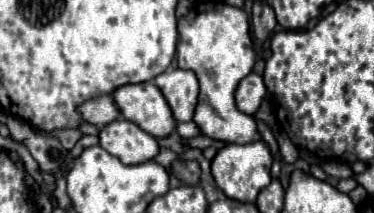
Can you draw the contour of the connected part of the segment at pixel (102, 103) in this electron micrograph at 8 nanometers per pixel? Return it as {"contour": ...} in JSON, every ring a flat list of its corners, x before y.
{"contour":[[100,95,96,99,90,99,90,101,82,103,78,107,78,111,82,113,82,119,86,123,92,123,98,127,104,127,104,125,108,125,120,117,120,111,118,111,118,107,110,95]]}

